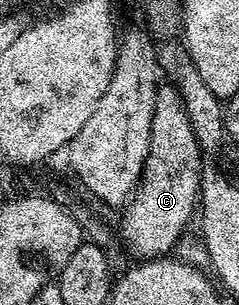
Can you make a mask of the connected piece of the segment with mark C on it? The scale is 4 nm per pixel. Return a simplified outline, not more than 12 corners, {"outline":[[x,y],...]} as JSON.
{"outline":[[160,84],[149,155],[118,232],[166,257],[199,204],[205,156]]}

